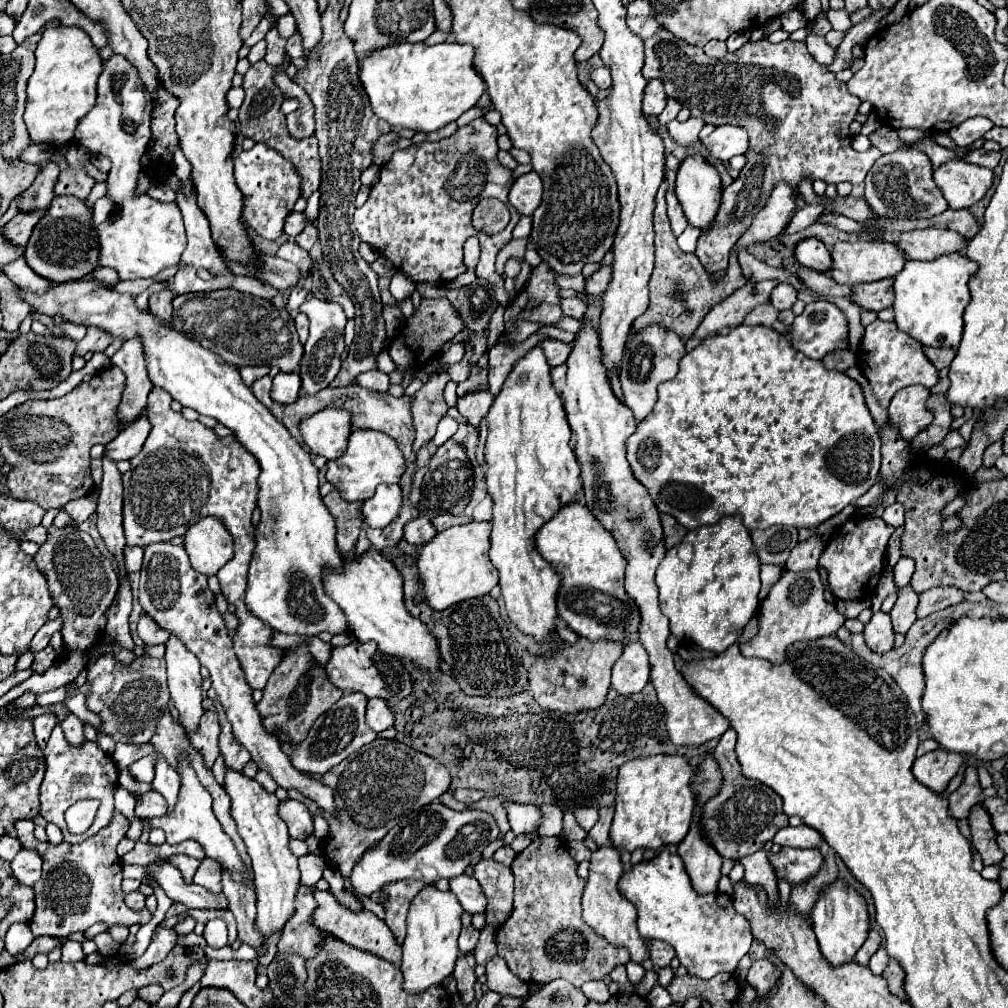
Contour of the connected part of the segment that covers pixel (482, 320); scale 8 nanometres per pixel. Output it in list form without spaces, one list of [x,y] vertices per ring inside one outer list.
[[[478,279],[478,283],[470,283],[460,289],[448,289],[438,285],[416,285],[416,291],[422,295],[422,299],[448,297],[448,301],[456,305],[456,311],[462,315],[464,325],[474,331],[470,337],[470,341],[474,343],[474,357],[472,357],[474,365],[486,351],[486,339],[482,337],[482,333],[498,307],[494,287],[486,279]]]

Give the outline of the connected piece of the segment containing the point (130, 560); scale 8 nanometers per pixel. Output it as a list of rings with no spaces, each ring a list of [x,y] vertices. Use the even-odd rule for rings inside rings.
[[[126,547],[126,549],[124,549],[124,565],[126,565],[126,573],[140,571],[142,553],[144,553],[142,547]]]

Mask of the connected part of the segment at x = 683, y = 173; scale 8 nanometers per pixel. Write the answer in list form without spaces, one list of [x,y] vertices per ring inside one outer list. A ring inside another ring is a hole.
[[[700,155],[686,157],[678,169],[678,179],[676,179],[676,197],[680,195],[680,205],[684,209],[684,215],[688,219],[688,225],[698,227],[700,231],[708,231],[714,225],[714,217],[720,209],[720,199],[722,199],[722,185],[720,185],[720,175],[718,171],[708,165]]]

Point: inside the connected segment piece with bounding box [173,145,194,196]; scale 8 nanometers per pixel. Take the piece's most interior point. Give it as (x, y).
(182, 169)

